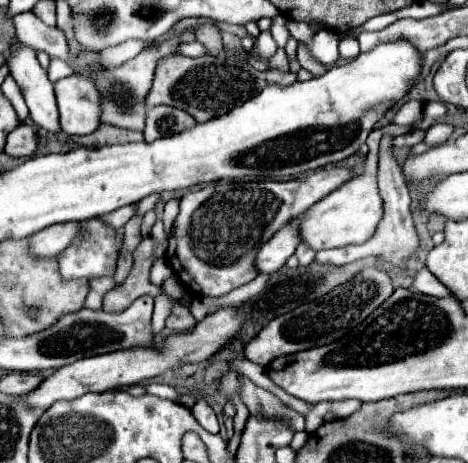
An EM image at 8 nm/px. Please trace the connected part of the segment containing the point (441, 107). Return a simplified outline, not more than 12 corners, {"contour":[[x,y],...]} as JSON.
{"contour":[[428,101],[424,113],[430,119],[440,119],[446,113],[442,101]]}

